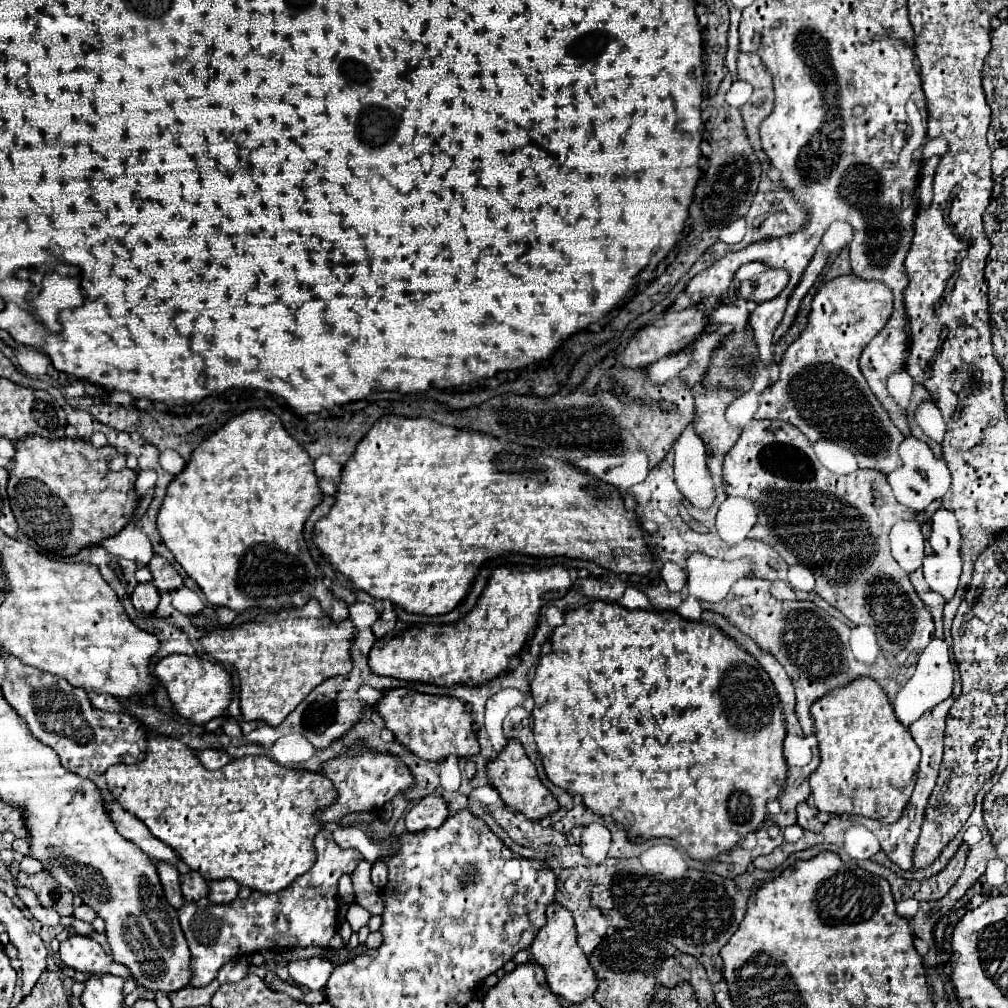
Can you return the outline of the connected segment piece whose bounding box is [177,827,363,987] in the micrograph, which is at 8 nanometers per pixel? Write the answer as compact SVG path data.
M327 827L315 837L317 861L315 865L295 879L289 887L265 895L253 891L246 899L235 899L229 905L219 905L209 899L185 901L177 913L185 939L191 949L193 987L205 987L217 971L239 955L251 955L263 949L293 949L293 947L329 947L329 939L337 931L337 881L341 875L351 875L363 855L357 849L341 849Z

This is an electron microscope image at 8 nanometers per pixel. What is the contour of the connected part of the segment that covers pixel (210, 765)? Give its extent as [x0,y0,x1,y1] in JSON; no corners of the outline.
[197,749,231,771]

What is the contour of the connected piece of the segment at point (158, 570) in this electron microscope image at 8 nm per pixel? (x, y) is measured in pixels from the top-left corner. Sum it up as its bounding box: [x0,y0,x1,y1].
[147,555,183,593]

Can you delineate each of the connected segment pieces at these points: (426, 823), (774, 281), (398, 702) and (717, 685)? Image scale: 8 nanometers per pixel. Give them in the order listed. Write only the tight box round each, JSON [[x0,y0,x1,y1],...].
[[405,795,449,833],[741,269,789,303],[375,687,479,761],[531,601,787,863]]

